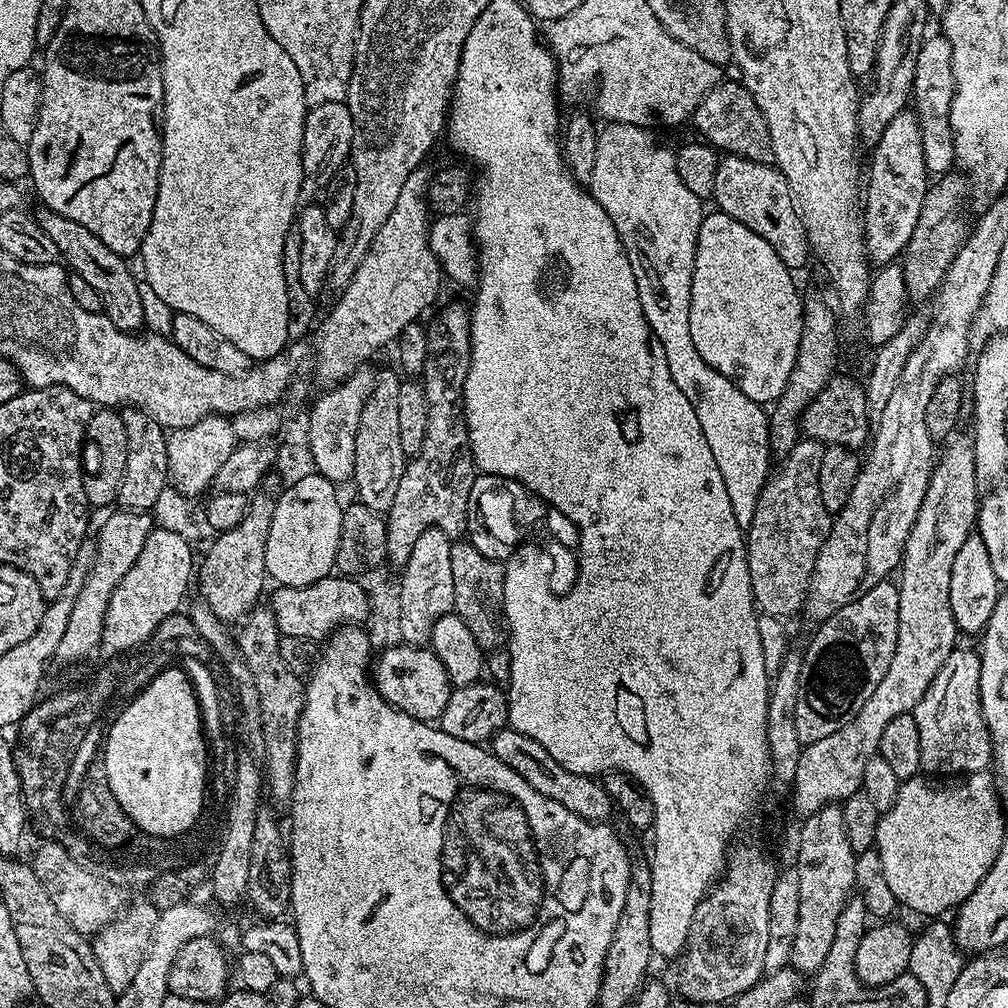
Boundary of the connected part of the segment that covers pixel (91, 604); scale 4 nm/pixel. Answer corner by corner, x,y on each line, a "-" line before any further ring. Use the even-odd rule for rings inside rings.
112,510
105,516
108,517
105,518
104,525
101,526
96,540
94,539
92,571
89,572
86,582
74,602
74,610
70,610
70,622
66,625
62,642
58,642
58,650
54,657
57,665
59,663
76,664
79,660
86,659
95,648
99,649
101,647
100,639
102,638
104,623
106,622
106,610
110,606
110,598
114,594
118,582
122,582
122,578
126,578
126,570
130,570
130,566
134,566
134,562
138,562
138,554
142,554
142,546
146,546
146,538
152,533
154,527
154,521
151,520
151,515
148,512

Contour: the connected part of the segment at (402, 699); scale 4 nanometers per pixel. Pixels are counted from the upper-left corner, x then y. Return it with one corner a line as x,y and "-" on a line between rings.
401,643
392,648
385,648
374,660
374,683
380,692
381,698
392,704
395,708
402,709
416,720
429,722
439,721
442,710
446,710
446,702
450,702
453,683
447,674
446,666
442,664
436,653
428,646

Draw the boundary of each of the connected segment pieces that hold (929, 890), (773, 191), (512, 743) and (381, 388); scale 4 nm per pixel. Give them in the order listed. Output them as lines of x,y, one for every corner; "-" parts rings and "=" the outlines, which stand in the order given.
991,771
973,772
965,779
968,780
965,784
956,784
953,788
935,788
920,779
901,783
894,806
879,817
874,847
882,858
882,870
886,870
886,882
890,890
894,890
896,901
912,912
921,907
922,915
936,918
941,915
939,912
951,913
959,909
998,858
1006,838
1004,812
1000,809
1000,796
996,793
998,784
=
725,155
718,166
718,174
714,174
714,194
711,199
716,203
715,207
719,211
733,216
738,222
742,222
742,226
754,230
754,234
758,234
758,238
766,238
766,242
770,242
770,246
774,246
774,254
778,254
778,258
782,258
782,262
787,268
799,270
807,260
810,260
806,226
796,210
792,191
780,169
771,163
768,163
769,165
764,163
763,159
752,160
747,157
=
505,726
493,735
490,742
490,750
495,754
504,765
509,766
515,773
530,784
544,797
552,798
554,801
566,806
571,813
578,814
584,820
601,823
607,821
608,816
614,809
614,800
600,786
597,779
591,776
574,774
567,771
564,766
556,759
551,758
550,754
538,742
532,738
514,731
511,726
=
395,371
380,372
376,384
362,406
362,418
358,418
358,434
355,438
355,474
353,485
358,490
357,499
375,512
386,514
394,502
408,458
402,452
398,434
398,394
402,383

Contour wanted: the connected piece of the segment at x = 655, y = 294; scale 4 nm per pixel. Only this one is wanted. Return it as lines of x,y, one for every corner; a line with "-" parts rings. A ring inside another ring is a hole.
605,123
598,135
590,191
602,210
610,214
610,222
614,222
618,230
622,246
634,268
638,298
642,302
646,322
650,322
654,334
662,342
662,350
666,350
666,362
670,366
674,383
678,390
682,390
682,394
686,394
686,398
690,398
690,406
694,406
694,414
698,414
698,426
702,426
702,434
706,434
706,442
714,454
714,462
718,462
718,471
722,473
722,482
726,482
734,518
747,522
755,518
756,507
760,500
762,504
770,479
768,459
773,459
774,453
768,437
769,413
758,402
746,398
746,394
742,394
742,390
738,390
738,386
734,386
734,382
730,382
726,374
718,374
718,370
709,366
702,354
698,354
690,338
690,290
694,278
698,230
704,221
706,208
686,187
686,182
682,182
676,165
676,152
663,148
652,136
655,135
649,129
633,124

